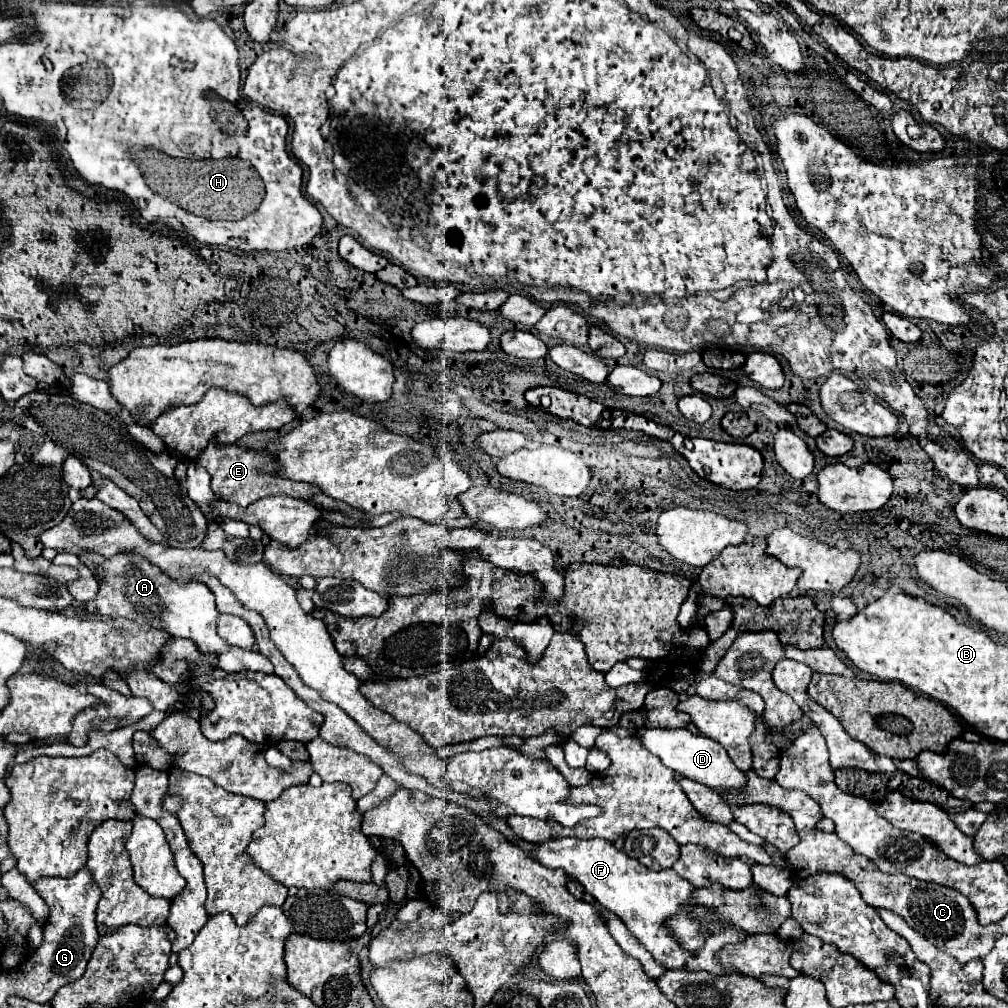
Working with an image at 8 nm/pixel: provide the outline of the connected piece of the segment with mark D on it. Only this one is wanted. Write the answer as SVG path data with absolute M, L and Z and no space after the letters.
M648 725L636 727L634 735L642 741L642 745L652 755L658 755L666 767L670 767L672 771L676 771L676 773L680 773L680 775L684 775L692 781L708 785L716 791L720 791L720 789L724 789L724 791L740 789L746 783L744 773L738 771L738 767L734 767L726 749L722 749L722 745L718 745L714 739L694 735L688 729L652 729Z

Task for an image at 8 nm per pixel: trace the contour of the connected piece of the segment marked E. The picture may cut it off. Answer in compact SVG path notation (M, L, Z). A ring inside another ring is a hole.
M210 443L198 457L202 467L210 473L212 477L212 491L216 497L238 503L242 507L250 505L256 499L270 497L270 495L290 495L296 499L310 499L316 495L320 489L314 489L314 485L298 483L298 481L288 481L282 477L274 477L272 469L276 467L274 459L264 453L264 451L248 451L238 445L218 445Z

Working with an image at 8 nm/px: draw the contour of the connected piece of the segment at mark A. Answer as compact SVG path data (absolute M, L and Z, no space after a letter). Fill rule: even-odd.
M86 553L86 557L80 559L92 571L94 565L98 563L102 563L106 569L106 579L100 581L100 591L96 599L86 603L86 609L90 613L112 617L112 619L124 617L136 621L138 625L152 625L154 629L162 629L170 633L170 637L194 641L200 653L220 655L230 649L230 643L216 633L218 609L214 603L214 593L204 583L182 585L178 581L170 581L158 567L150 565L148 561L134 559L132 553L112 557L110 561L102 561L102 557L94 557L94 553Z

